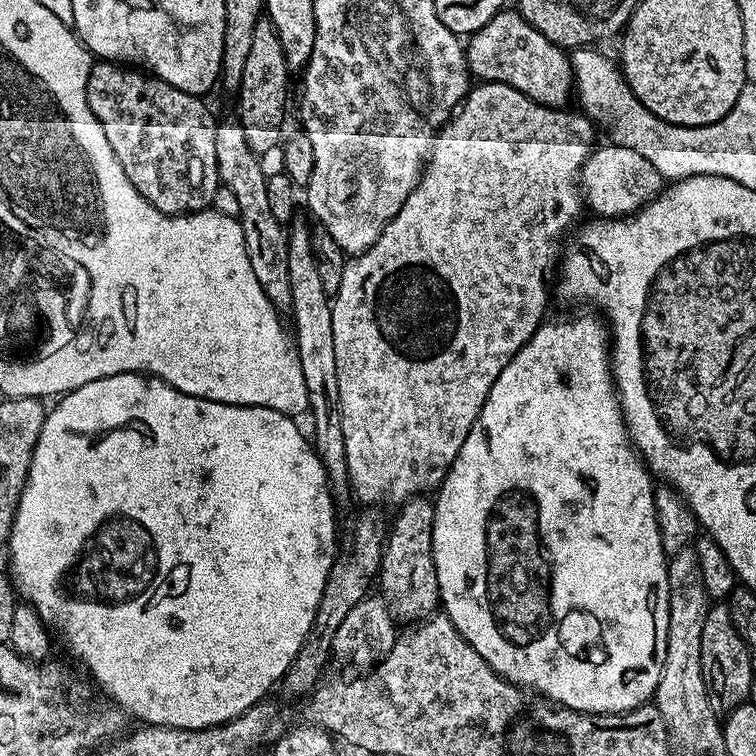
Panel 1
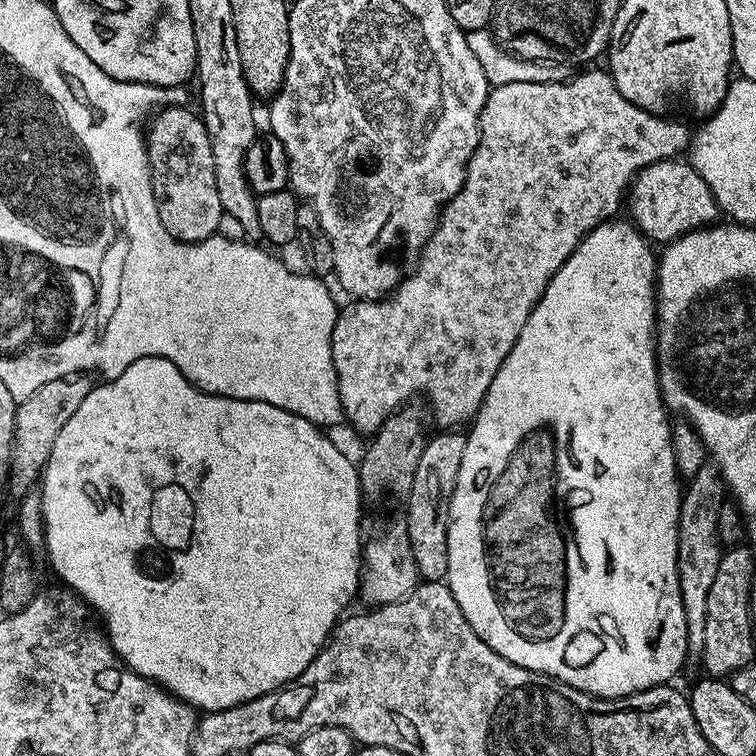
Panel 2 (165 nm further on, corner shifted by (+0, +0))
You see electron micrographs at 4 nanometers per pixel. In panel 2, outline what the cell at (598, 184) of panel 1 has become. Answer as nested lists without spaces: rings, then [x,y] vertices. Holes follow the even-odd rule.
[[[673,158],[646,166],[634,177],[632,187],[626,193],[626,212],[628,208],[632,215],[629,216],[631,223],[649,241],[660,246],[672,243],[687,232],[709,227],[718,220],[716,199],[710,186],[706,186],[706,182],[692,169],[691,163],[684,161],[683,164],[682,161]]]

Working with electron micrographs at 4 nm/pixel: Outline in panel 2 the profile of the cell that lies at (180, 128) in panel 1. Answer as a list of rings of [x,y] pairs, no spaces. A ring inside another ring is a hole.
[[[164,106],[146,124],[148,169],[158,218],[175,240],[183,240],[185,244],[211,241],[218,233],[218,218],[224,213],[218,198],[218,182],[214,178],[214,150],[210,150],[210,138],[203,119],[193,109],[192,112],[188,106]]]

